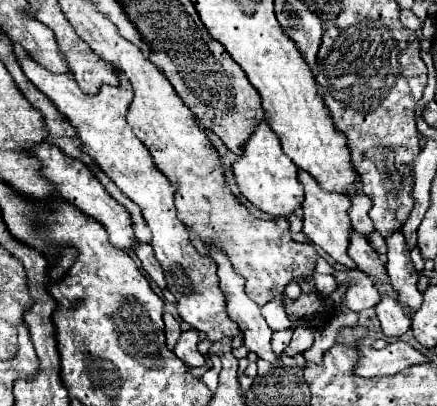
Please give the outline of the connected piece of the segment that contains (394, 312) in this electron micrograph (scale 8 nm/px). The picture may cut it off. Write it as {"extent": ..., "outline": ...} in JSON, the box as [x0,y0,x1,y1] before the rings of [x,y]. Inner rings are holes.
{"extent":[375,298,411,338],"outline":[[[383,298],[375,306],[375,312],[381,322],[381,332],[385,338],[399,338],[411,326],[409,308],[403,308],[395,298]]]}

